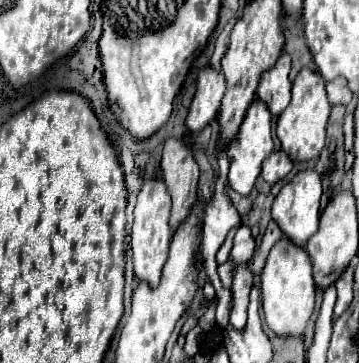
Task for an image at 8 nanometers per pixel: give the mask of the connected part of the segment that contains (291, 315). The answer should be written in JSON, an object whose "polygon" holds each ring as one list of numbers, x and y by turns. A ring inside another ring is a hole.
{"polygon":[[282,237,268,253,262,275,260,275,260,291,262,291,262,309,268,327,276,335,294,335,302,337,306,323,314,309,316,285,312,279,312,263,308,253,292,243,288,237]]}

